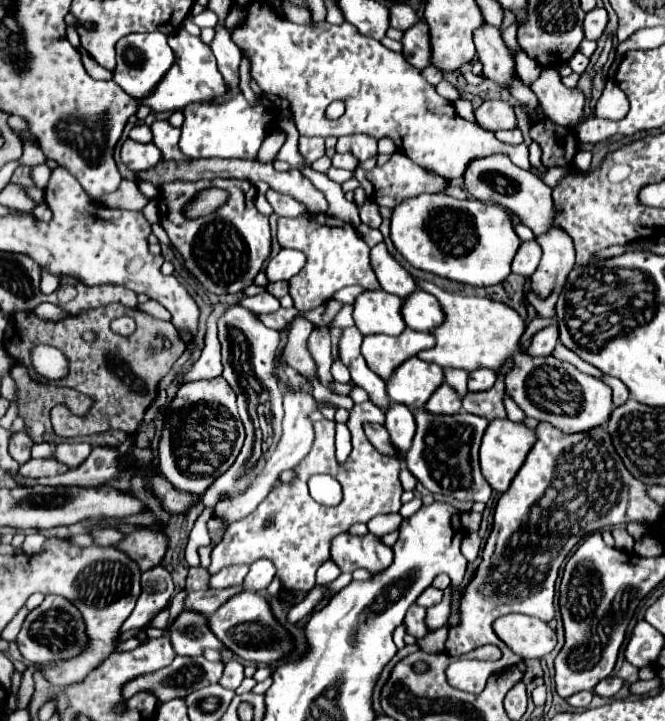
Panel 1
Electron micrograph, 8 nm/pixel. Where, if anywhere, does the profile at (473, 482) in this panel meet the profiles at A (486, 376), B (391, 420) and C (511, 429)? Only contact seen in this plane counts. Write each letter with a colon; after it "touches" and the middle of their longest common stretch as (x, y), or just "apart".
A: apart
B: touches (414, 432)
C: touches (479, 461)

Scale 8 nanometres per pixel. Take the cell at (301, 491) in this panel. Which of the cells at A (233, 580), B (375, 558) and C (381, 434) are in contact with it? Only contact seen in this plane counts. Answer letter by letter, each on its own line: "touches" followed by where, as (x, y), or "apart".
A: touches (231, 565)
B: touches (331, 543)
C: touches (371, 442)

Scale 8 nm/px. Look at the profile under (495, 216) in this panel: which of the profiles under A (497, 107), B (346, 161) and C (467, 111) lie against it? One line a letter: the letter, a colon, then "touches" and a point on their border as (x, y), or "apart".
A: apart
B: apart
C: apart

